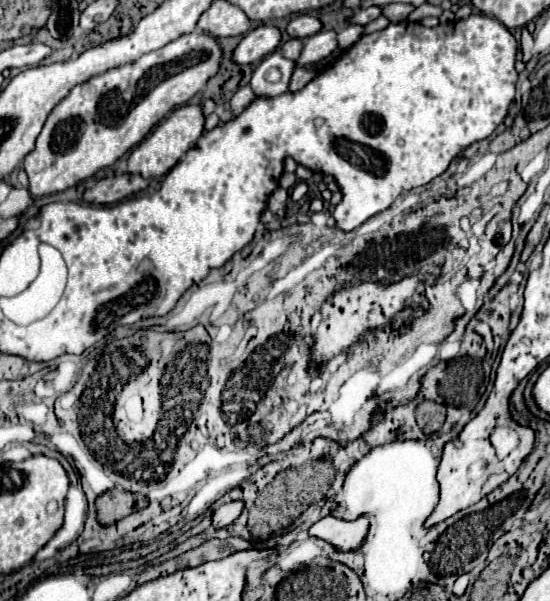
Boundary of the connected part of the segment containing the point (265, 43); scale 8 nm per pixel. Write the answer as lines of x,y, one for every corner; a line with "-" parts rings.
258,26
250,30
234,50
234,62
252,64
272,54
280,46
282,34
276,26

